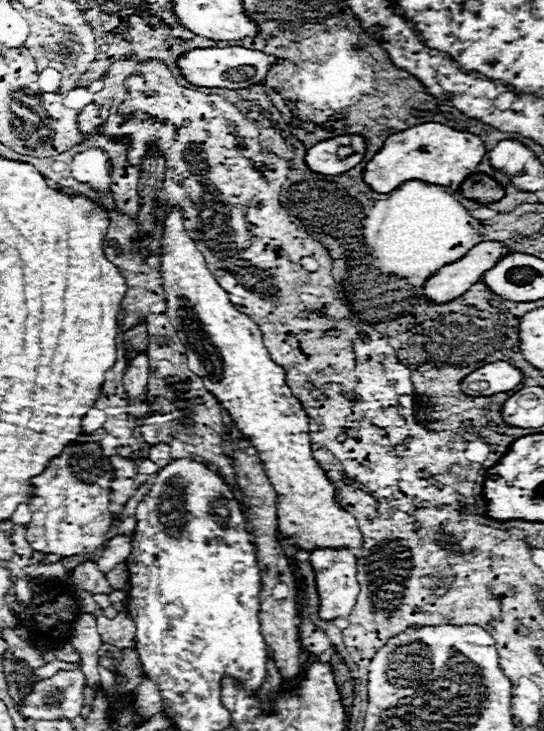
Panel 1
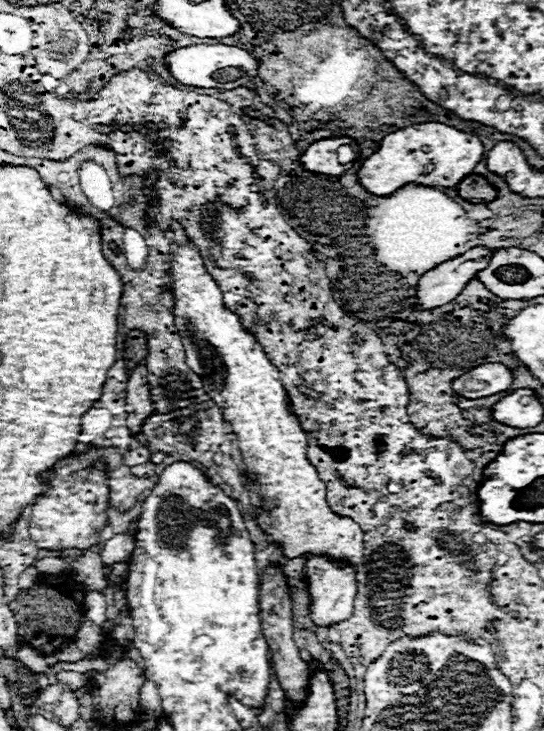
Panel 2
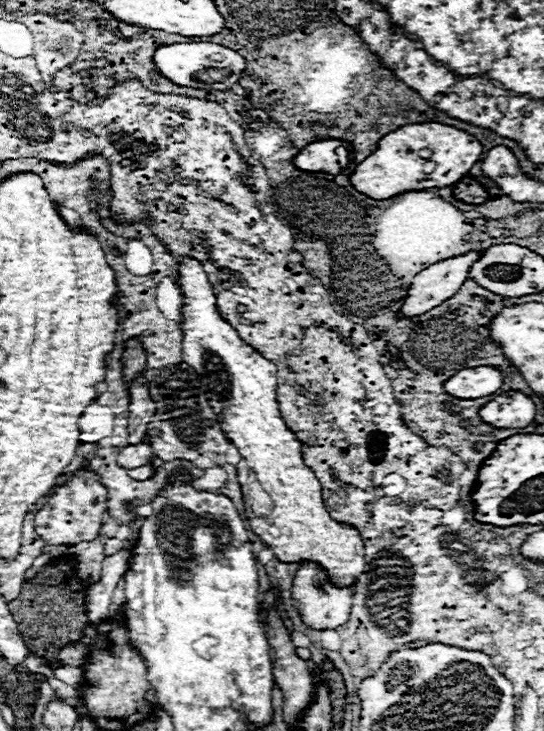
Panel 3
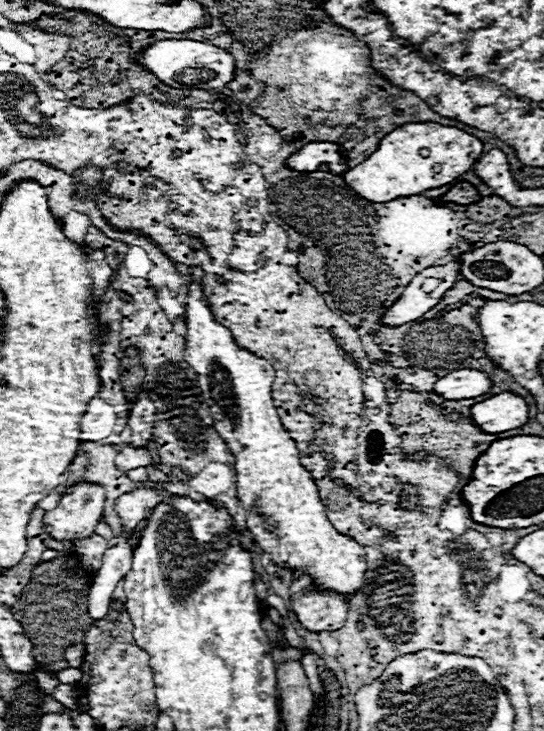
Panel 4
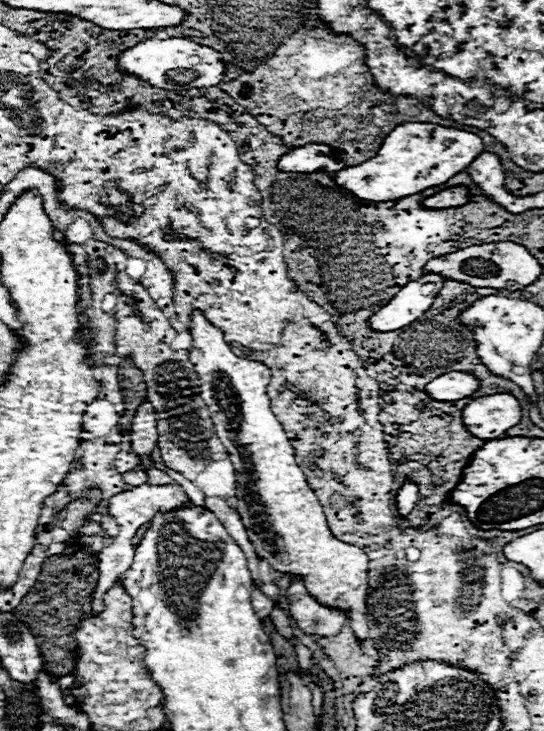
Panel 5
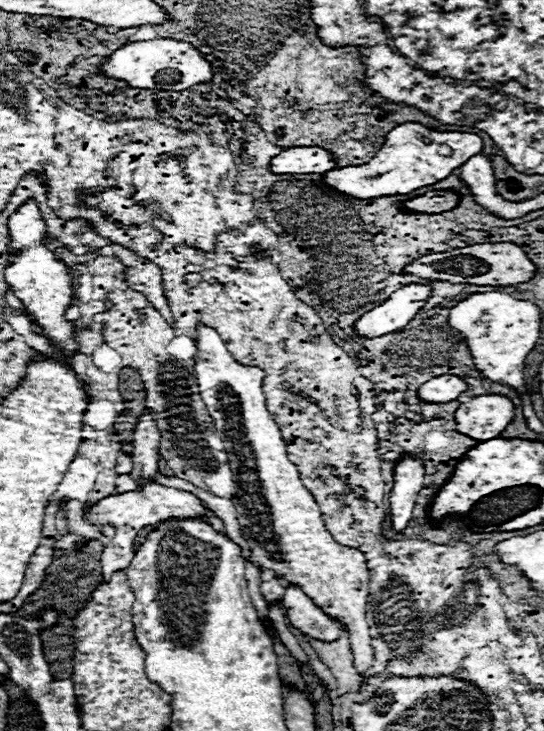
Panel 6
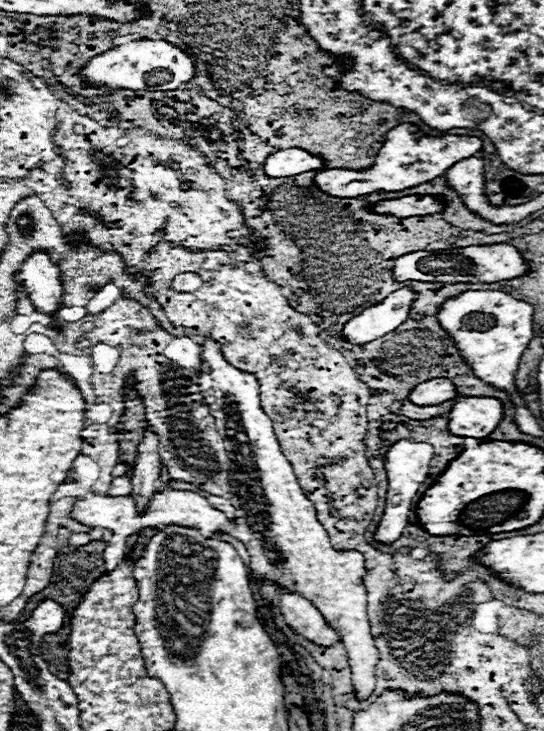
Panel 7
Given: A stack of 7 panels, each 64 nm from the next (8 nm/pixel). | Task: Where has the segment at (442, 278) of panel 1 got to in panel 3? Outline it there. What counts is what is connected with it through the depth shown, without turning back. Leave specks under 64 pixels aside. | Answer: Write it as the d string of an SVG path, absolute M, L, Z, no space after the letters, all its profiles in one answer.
M468 252L464 256L448 258L438 264L428 266L424 272L416 274L408 288L408 296L398 310L398 318L422 316L428 310L440 306L444 300L452 298L464 280L468 280L468 270L472 260L480 256L478 252Z

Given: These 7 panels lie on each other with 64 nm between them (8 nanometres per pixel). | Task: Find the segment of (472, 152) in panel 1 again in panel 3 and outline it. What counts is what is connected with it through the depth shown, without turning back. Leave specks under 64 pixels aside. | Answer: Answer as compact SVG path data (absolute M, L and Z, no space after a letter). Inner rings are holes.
M438 122L406 124L380 140L378 150L372 152L362 164L354 168L354 172L350 174L350 184L358 192L374 200L388 200L410 190L444 188L456 184L456 180L462 180L470 172L470 168L480 160L480 156L482 144L464 130ZM422 148L432 150L430 158L420 158L418 150ZM426 162L434 164L432 172L424 170Z

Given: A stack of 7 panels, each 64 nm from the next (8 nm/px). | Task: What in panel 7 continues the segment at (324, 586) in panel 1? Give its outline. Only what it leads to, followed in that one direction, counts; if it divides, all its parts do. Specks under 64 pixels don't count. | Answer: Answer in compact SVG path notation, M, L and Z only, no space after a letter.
M284 592L278 610L284 616L284 622L296 634L314 642L316 646L334 646L340 640L340 636L326 624L318 608L314 608L314 604L300 594Z

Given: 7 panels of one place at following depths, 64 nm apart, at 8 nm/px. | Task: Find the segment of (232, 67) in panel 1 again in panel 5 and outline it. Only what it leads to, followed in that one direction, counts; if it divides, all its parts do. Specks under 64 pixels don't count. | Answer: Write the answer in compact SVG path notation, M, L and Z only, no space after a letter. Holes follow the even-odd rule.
M150 38L150 40L142 40L138 42L136 46L124 50L120 56L118 56L118 70L122 72L128 72L128 74L134 74L138 76L140 80L156 86L156 88L164 88L164 90L178 90L180 88L208 88L208 86L216 86L222 82L222 72L224 72L224 64L218 56L216 50L208 48L208 46L200 46L196 42L190 42L188 38L166 38L166 40L160 40L160 38ZM178 68L184 68L184 70L192 70L196 74L194 80L190 80L188 84L178 84L174 80L168 80L166 78L166 72L170 70L178 70Z

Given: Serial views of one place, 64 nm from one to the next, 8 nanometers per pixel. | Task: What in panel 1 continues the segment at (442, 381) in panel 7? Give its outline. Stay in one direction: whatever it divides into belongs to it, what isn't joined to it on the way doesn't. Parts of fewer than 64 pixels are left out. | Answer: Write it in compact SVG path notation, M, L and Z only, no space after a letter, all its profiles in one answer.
M498 360L482 368L476 368L460 382L460 388L468 396L492 396L498 392L514 390L514 386L520 380L522 380L522 374L518 368Z

